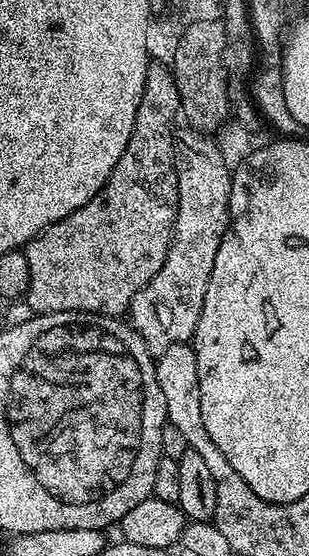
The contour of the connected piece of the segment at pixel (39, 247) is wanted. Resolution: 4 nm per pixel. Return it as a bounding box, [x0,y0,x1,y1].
[25,59,179,319]

